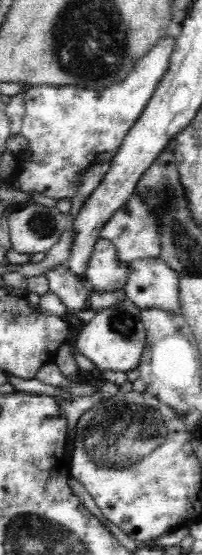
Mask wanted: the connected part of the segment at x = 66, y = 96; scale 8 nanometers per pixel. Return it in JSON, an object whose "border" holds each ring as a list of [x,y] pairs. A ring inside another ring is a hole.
{"border":[[[163,37],[122,81],[103,89],[48,84],[29,87],[24,94],[25,114],[20,132],[29,142],[29,150],[21,154],[21,166],[17,166],[21,190],[39,192],[57,200],[73,198],[81,170],[94,164],[94,158],[100,152],[113,153],[119,148],[124,136],[141,116],[171,64],[175,45],[175,38]]]}

